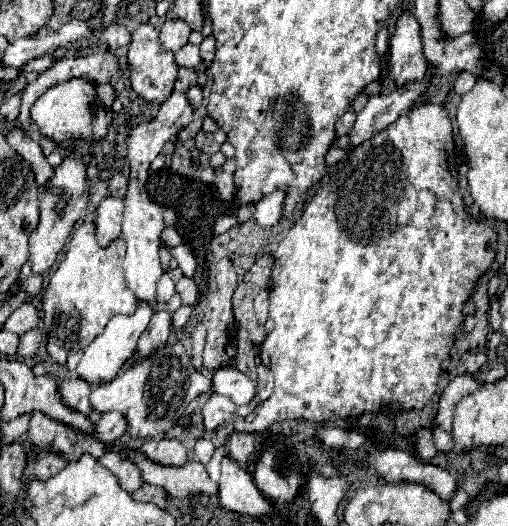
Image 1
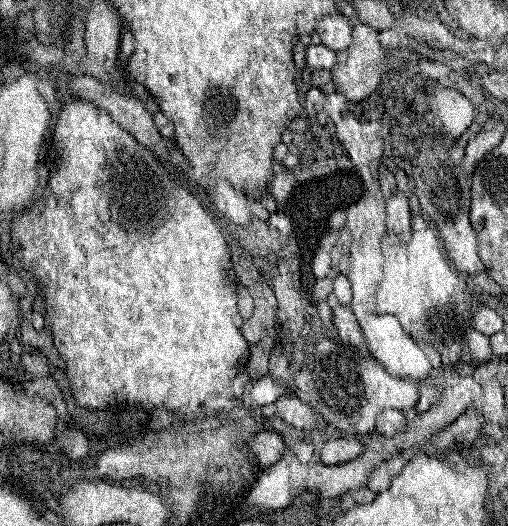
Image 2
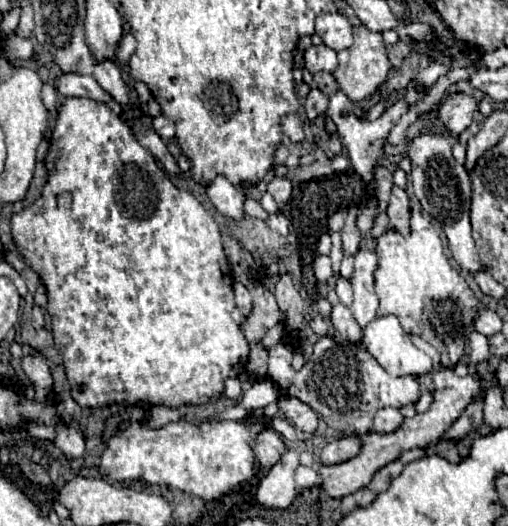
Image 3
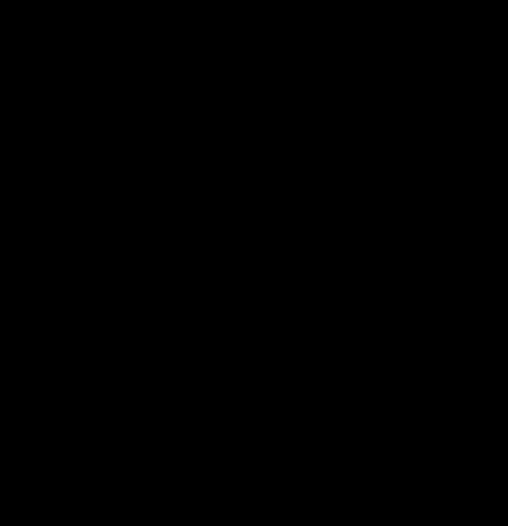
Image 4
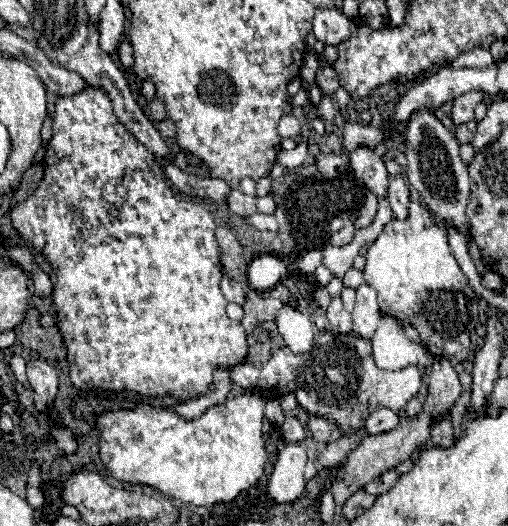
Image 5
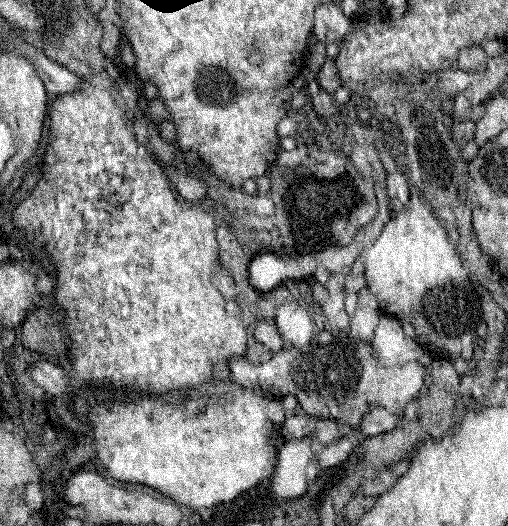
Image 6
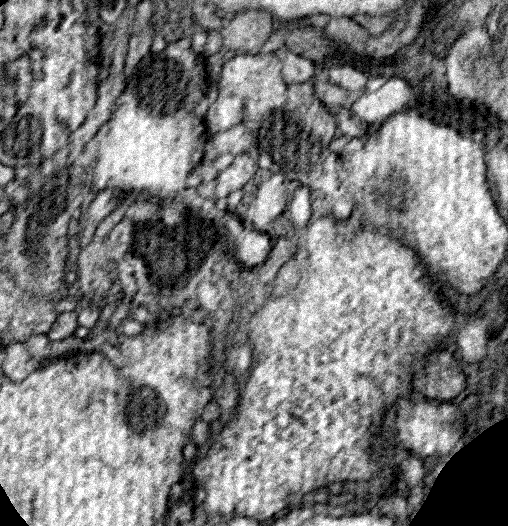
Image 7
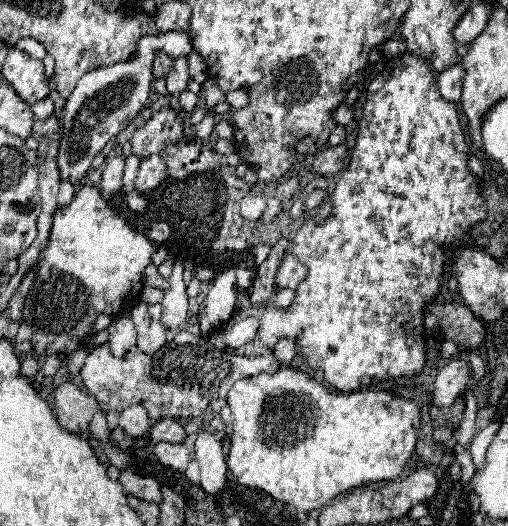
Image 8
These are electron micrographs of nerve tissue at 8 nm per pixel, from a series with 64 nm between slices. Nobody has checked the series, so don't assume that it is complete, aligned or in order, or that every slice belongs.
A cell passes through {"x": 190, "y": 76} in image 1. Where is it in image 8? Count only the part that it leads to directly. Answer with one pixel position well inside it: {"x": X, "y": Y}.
{"x": 175, "y": 81}

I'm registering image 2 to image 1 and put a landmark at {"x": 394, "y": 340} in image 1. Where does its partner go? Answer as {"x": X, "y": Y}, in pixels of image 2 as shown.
{"x": 113, "y": 340}

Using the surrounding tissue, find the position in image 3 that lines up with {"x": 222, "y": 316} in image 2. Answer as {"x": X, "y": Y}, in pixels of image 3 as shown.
{"x": 222, "y": 316}

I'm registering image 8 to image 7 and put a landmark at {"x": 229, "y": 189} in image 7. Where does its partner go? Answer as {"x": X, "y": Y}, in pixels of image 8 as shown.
{"x": 180, "y": 292}

